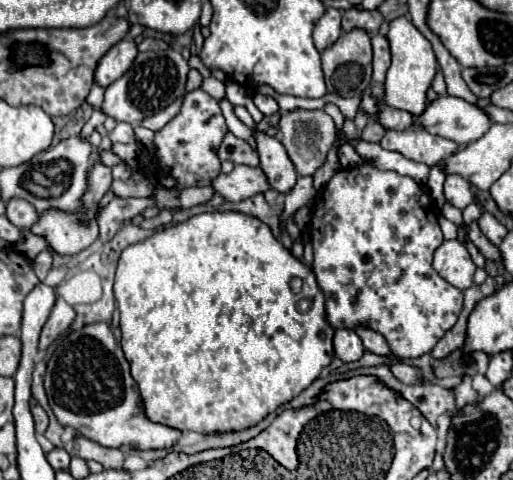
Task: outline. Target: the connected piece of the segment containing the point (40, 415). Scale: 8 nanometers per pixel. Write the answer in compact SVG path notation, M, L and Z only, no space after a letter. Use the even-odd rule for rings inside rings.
M34 406L32 408L32 416L34 416L34 426L36 426L36 432L38 434L44 434L44 430L48 428L48 416L46 416L46 412L42 410L42 406Z

